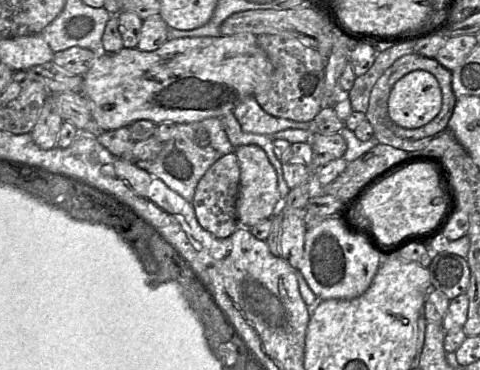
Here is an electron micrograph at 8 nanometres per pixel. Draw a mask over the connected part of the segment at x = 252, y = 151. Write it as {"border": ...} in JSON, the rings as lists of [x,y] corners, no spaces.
{"border":[[[232,112],[220,118],[225,132],[233,145],[234,153],[240,165],[239,193],[236,201],[236,213],[240,227],[251,228],[259,222],[273,217],[282,204],[278,191],[277,173],[266,152],[257,145],[240,146],[240,136],[244,131]]]}

